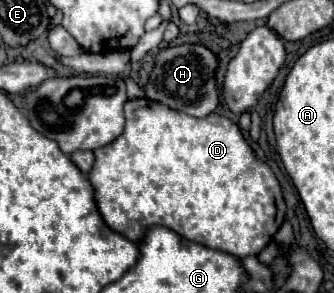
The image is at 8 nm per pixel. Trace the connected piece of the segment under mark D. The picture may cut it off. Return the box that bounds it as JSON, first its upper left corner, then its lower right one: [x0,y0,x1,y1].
[88,98,286,258]

